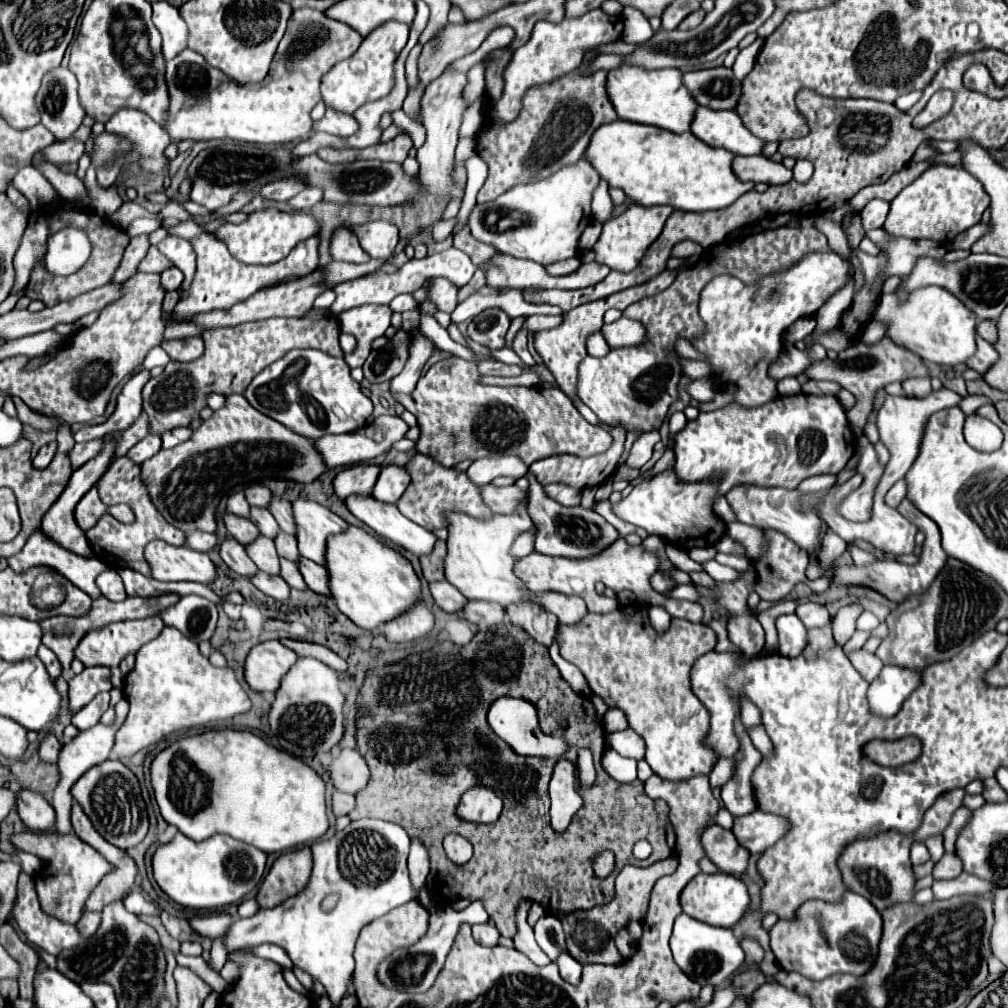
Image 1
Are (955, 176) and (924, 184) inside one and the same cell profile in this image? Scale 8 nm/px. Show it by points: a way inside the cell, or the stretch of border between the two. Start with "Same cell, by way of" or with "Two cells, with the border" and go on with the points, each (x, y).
Same cell, by way of (940, 179)

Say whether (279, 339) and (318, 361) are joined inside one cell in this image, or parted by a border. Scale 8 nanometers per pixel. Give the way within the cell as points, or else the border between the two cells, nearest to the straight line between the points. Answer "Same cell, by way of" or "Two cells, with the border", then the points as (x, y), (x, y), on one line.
Two cells, with the border (244, 394), (247, 385), (263, 369), (266, 369), (271, 363), (282, 359), (289, 351), (313, 348), (324, 351), (333, 357), (344, 356)

